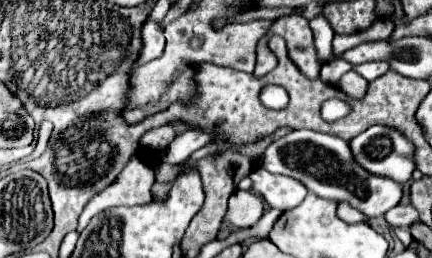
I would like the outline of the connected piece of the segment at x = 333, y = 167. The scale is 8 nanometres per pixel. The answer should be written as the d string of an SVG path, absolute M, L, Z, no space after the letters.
M308 129L292 131L276 139L276 143L268 145L262 161L270 173L294 177L318 197L324 197L336 203L346 201L350 207L362 211L368 217L384 215L388 209L400 203L402 193L404 193L400 183L388 177L374 175L366 171L364 167L360 167L356 159L352 157L350 143L328 133L318 133L318 131L308 131Z

